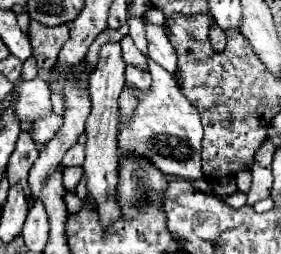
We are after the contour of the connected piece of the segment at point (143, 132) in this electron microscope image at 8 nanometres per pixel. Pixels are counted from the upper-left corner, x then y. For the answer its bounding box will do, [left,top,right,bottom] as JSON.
[120,59,202,179]

